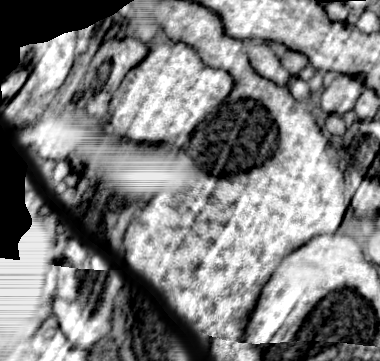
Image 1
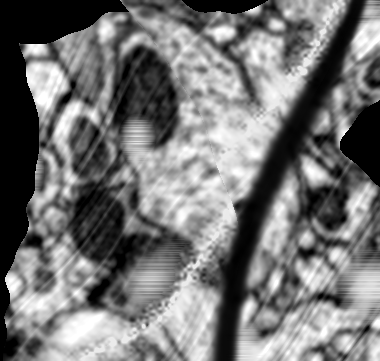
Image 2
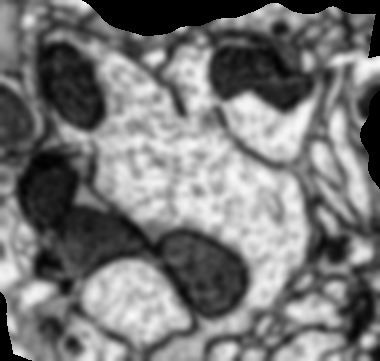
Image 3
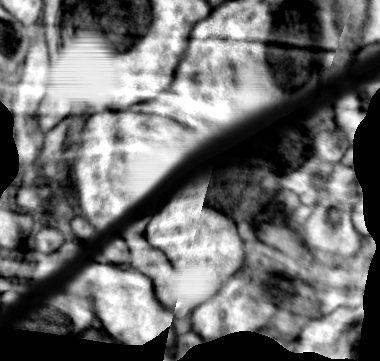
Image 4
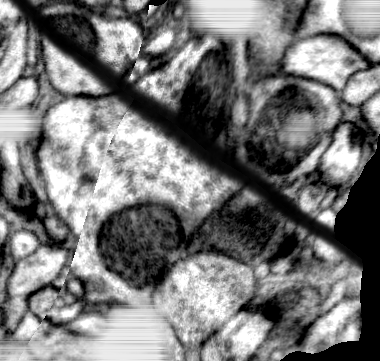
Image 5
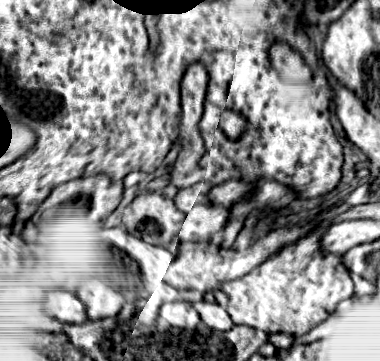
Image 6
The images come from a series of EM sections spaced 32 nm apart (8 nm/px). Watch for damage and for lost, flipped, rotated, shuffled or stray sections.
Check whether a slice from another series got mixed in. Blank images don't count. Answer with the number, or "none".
6

